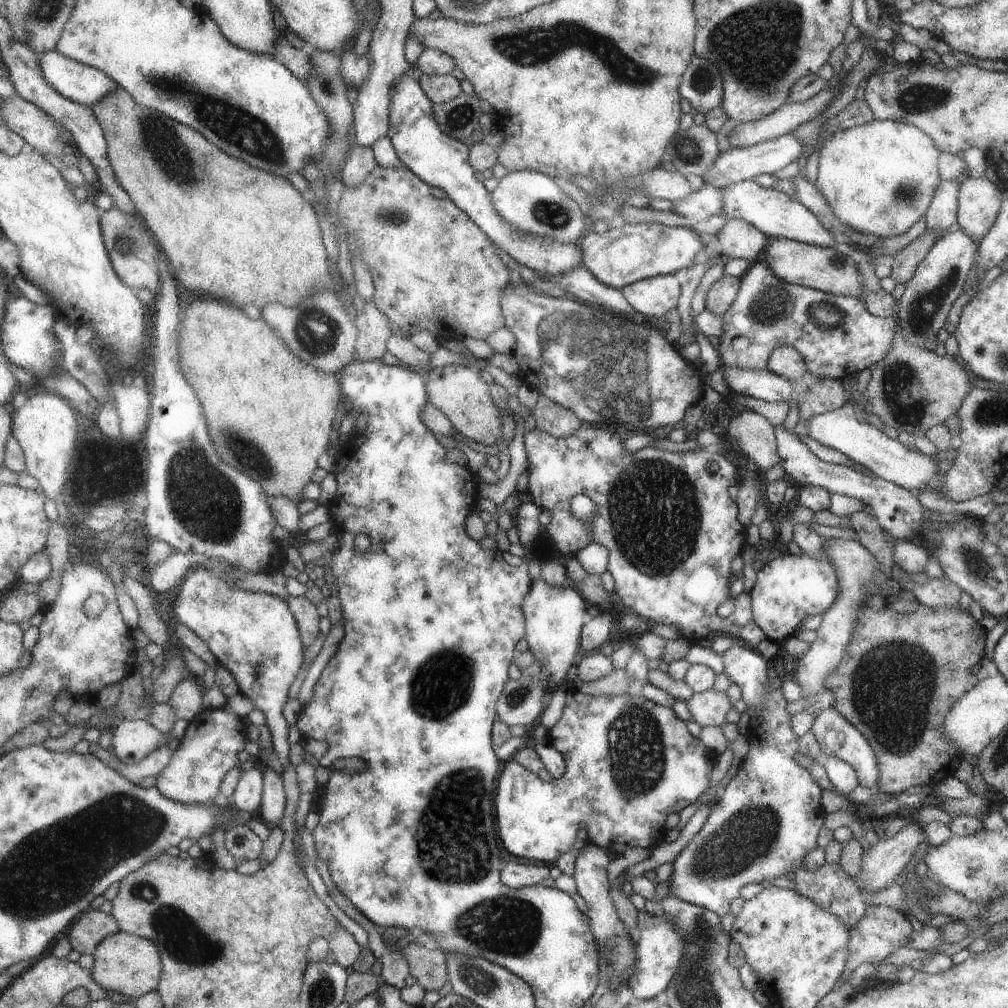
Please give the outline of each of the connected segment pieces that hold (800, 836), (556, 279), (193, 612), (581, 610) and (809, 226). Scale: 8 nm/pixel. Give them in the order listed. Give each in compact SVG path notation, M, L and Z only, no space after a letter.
M737 644L722 652L722 662L722 674L739 686L740 699L754 710L758 724L747 730L749 751L740 760L736 776L722 789L719 800L712 806L711 813L697 834L672 861L668 894L724 919L731 900L738 897L739 888L743 884L760 884L779 876L790 876L801 866L803 858L816 848L816 838L825 815L820 810L819 786L810 778L808 771L799 767L794 760L798 752L797 736L790 728L791 715L786 712L787 702L781 697L779 684L773 687L768 682L771 675L770 661L764 660L757 650Z
M581 265L573 266L559 274L551 274L547 270L535 270L535 268L531 268L531 271L539 280L572 293L582 302L603 304L603 307L621 315L628 313L635 315L624 302L621 289L609 288L601 284L589 270Z
M210 565L204 567L203 570L192 572L182 582L174 603L174 617L179 623L196 633L214 655L217 663L232 674L239 692L251 698L255 707L263 712L272 736L272 749L278 755L279 762L283 766L287 765L289 746L295 737L295 730L285 719L283 710L288 702L289 690L291 690L301 666L306 662L306 648L302 644L298 620L290 610L287 600L261 592L243 592L243 590L231 586L231 582L225 582L225 578L217 578L217 574L209 572L209 568L216 567Z
M538 578L522 602L526 620L526 642L528 650L534 654L542 669L537 675L542 682L549 684L554 690L565 683L569 670L578 661L579 646L581 647L582 630L590 621L587 609L589 602L575 587L551 586L545 580Z
M752 179L739 183L732 183L729 187L721 189L721 204L725 206L723 216L735 216L753 226L766 237L783 238L817 248L835 248L835 236L819 222L819 220L806 210L796 200L789 200L788 196L770 188L761 188Z

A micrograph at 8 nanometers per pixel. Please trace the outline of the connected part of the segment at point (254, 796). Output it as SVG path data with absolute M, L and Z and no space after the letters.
M252 767L243 772L230 801L239 811L252 815L261 807L263 794L264 773Z

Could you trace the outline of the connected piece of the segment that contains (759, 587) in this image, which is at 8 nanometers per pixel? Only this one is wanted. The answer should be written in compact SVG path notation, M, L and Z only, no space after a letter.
M822 542L820 551L812 558L801 550L798 554L777 556L761 565L748 595L753 622L767 639L779 644L791 636L804 618L823 614L833 604L837 593L836 568Z

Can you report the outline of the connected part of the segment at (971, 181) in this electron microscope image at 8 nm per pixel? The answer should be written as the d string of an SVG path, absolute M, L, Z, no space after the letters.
M967 177L957 188L956 223L975 244L991 228L1001 203L1001 194L995 185L984 178Z

